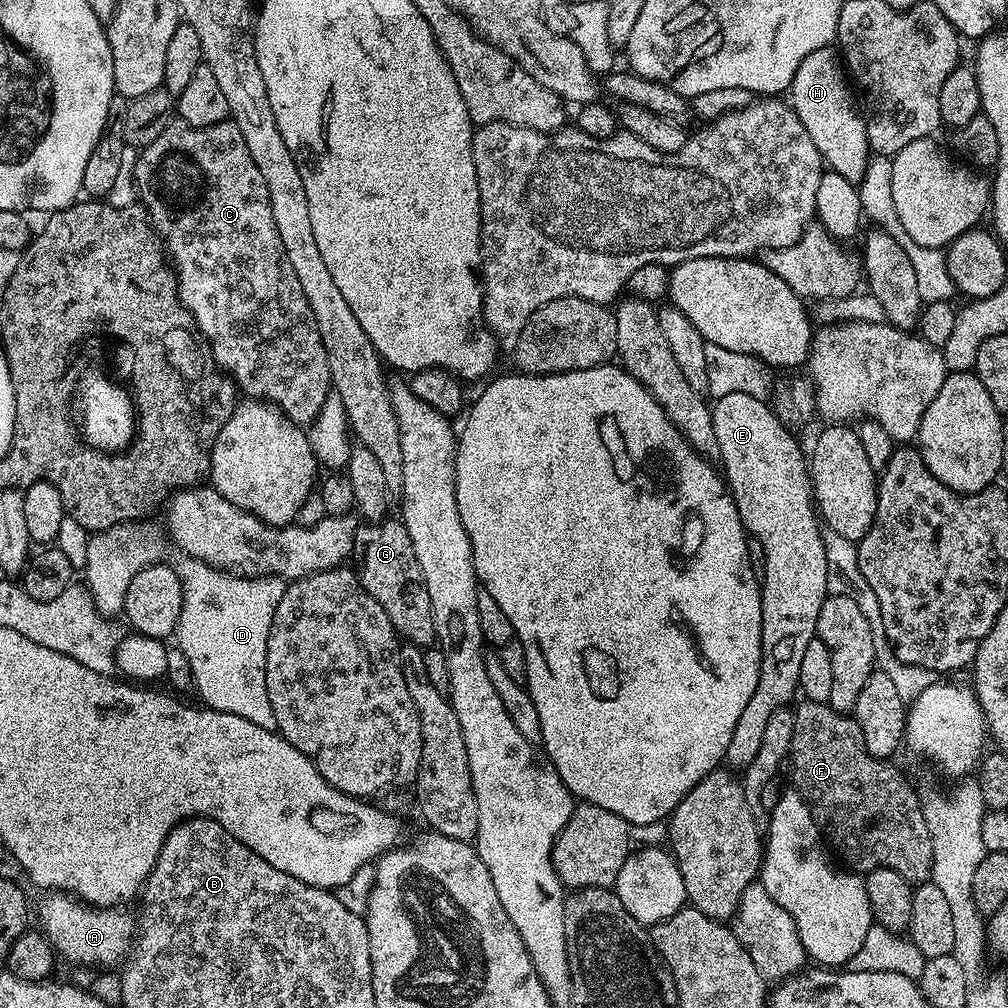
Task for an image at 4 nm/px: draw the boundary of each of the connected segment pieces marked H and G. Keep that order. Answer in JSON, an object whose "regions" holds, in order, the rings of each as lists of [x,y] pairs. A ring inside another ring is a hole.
{"regions":[[[[831,47],[819,48],[802,58],[802,66],[798,66],[794,74],[790,107],[798,114],[802,126],[806,126],[806,134],[810,134],[825,165],[852,184],[859,185],[868,169],[870,149],[864,116],[857,101],[856,104],[852,101],[851,91],[853,89],[841,57]]],[[[385,518],[375,522],[361,523],[354,534],[352,556],[360,559],[358,575],[362,586],[386,610],[386,618],[396,628],[397,637],[407,643],[432,646],[437,643],[434,614],[430,606],[430,594],[424,585],[422,570],[414,554],[414,542],[406,530],[403,519]]]]}

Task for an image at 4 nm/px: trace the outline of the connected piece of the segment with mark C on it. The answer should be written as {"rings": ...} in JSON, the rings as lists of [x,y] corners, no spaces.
{"rings":[[[173,118],[145,148],[139,149],[139,156],[134,166],[132,179],[135,181],[136,195],[139,203],[143,204],[148,212],[148,219],[156,229],[163,247],[166,249],[167,259],[176,273],[176,285],[180,291],[180,302],[184,305],[194,321],[194,327],[203,339],[207,340],[212,356],[216,360],[221,372],[232,377],[236,387],[245,397],[254,400],[263,400],[276,405],[284,415],[301,426],[311,425],[316,415],[322,410],[322,402],[333,391],[330,362],[326,362],[326,350],[318,334],[318,322],[314,322],[314,310],[306,302],[306,294],[302,294],[302,285],[290,267],[286,258],[286,246],[282,246],[282,238],[278,238],[278,226],[274,226],[274,214],[270,210],[270,190],[266,190],[266,182],[262,178],[254,158],[250,158],[250,149],[242,138],[242,130],[238,130],[231,118],[218,122],[214,126],[195,128],[184,120]]]}

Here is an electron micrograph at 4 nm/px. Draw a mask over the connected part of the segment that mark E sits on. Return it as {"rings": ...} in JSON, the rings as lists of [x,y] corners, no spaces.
{"rings":[[[735,392],[715,397],[711,405],[714,434],[718,438],[720,451],[719,463],[724,464],[722,475],[744,523],[744,531],[749,536],[758,538],[758,542],[762,542],[762,550],[766,550],[766,574],[760,589],[762,658],[758,686],[754,690],[754,698],[746,702],[738,718],[738,726],[734,726],[726,757],[727,763],[736,770],[743,770],[750,762],[754,762],[754,754],[758,754],[766,726],[770,723],[770,714],[780,708],[788,708],[797,699],[800,686],[798,669],[802,666],[802,654],[809,642],[816,639],[818,610],[822,610],[822,602],[830,594],[826,546],[822,535],[822,521],[812,494],[810,464],[806,459],[805,449],[804,452],[800,449],[791,430],[776,417],[775,410],[766,401],[767,399],[754,394]]]}

